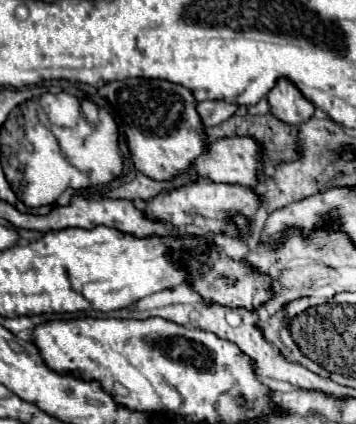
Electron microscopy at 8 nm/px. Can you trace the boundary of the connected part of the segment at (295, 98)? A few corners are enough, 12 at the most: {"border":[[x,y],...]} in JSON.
{"border":[[287,77],[267,99],[271,113],[289,125],[309,121],[315,105]]}

